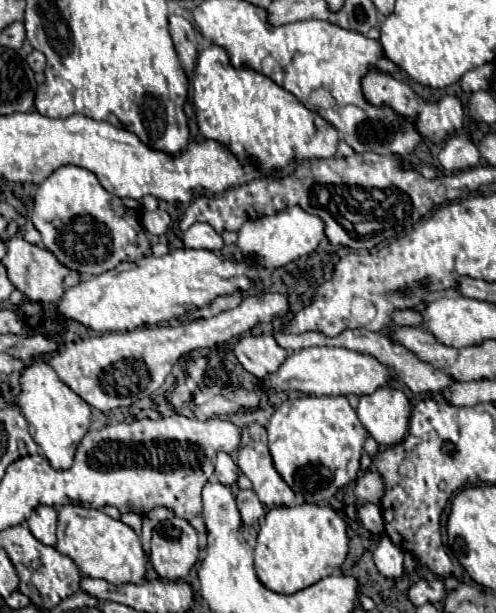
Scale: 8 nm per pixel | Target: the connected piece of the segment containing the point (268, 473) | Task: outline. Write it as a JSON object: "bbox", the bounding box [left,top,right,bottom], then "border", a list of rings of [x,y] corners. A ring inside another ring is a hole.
{"bbox":[237,440,295,510],"border":[[[251,440],[249,444],[241,446],[237,464],[243,474],[253,482],[255,494],[269,510],[277,506],[291,506],[295,502],[293,490],[277,474],[269,450],[263,442]]]}

